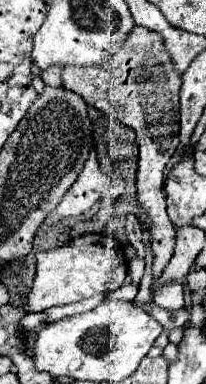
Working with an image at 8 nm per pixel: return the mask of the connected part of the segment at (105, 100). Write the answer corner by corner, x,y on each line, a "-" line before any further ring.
133,26
125,46
117,52
113,60
105,60
97,66
65,66
63,86
79,94
87,104
99,108
105,116
119,120
137,134
139,162
137,162
137,202
139,202
139,222
151,232
151,252
153,252
153,282
163,274
175,248
175,226
165,212
165,166
169,158
179,148
179,88
181,76
173,70
173,60
161,42
161,34

